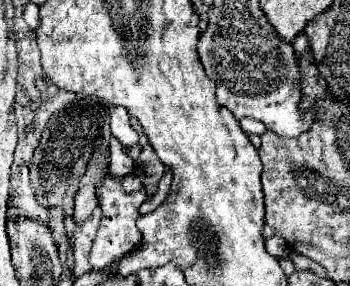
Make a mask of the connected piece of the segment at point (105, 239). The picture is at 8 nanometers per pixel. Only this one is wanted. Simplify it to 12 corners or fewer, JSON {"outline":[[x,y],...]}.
{"outline":[[105,174],[103,216],[89,262],[111,266],[141,242],[135,222],[147,190],[125,192]]}

